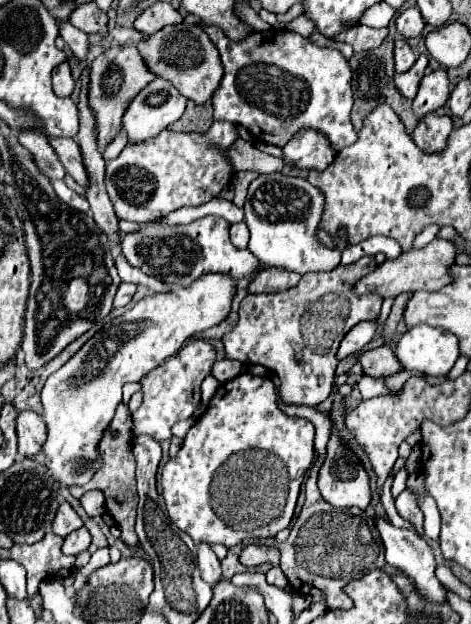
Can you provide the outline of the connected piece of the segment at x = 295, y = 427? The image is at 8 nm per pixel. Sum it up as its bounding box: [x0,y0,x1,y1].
[160,372,314,548]

